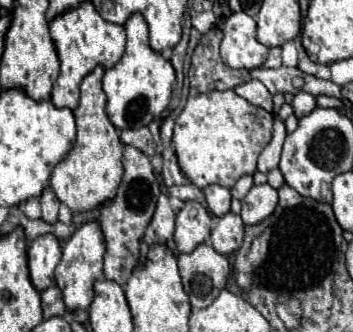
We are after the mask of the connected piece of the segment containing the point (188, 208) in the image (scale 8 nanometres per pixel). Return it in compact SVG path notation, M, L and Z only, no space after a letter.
M186 201L182 211L176 215L174 243L180 253L194 251L200 243L210 239L210 213L198 201Z

